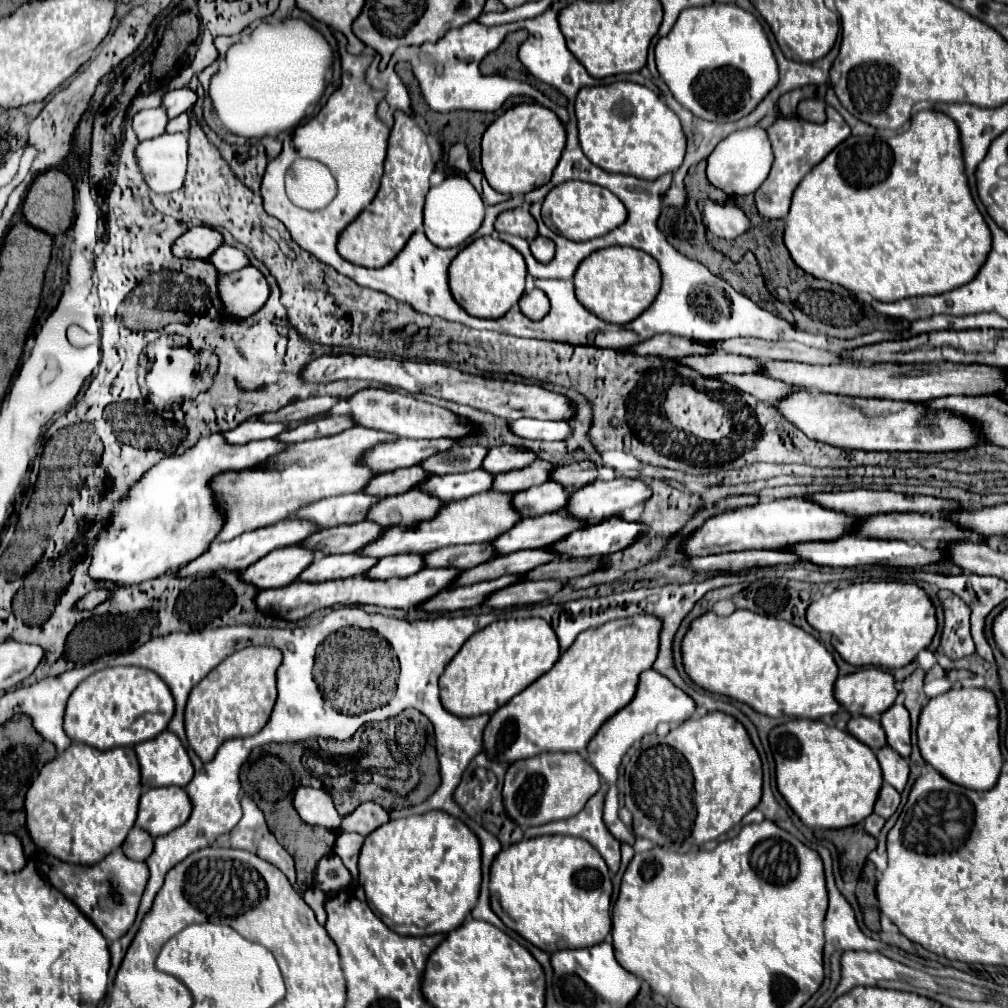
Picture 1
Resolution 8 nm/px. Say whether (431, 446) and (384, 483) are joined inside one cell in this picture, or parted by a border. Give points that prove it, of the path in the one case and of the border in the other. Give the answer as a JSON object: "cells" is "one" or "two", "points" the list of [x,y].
{"cells":"two","points":[[379,472],[387,473],[390,471],[397,471],[401,468],[421,465]]}

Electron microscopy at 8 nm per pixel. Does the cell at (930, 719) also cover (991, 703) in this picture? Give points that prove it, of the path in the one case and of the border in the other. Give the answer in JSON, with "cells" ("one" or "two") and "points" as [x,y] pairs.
{"cells":"one","points":[[961,710]]}

